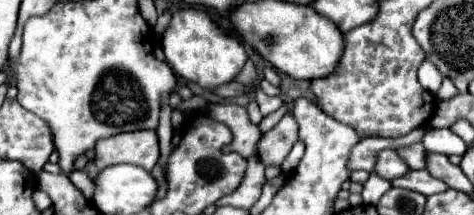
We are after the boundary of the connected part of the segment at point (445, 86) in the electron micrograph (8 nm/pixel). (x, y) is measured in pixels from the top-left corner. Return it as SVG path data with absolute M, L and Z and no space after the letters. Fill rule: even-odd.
M444 78L444 82L442 82L442 86L440 86L440 90L436 92L436 96L440 98L440 100L450 100L450 98L454 98L458 94L458 90L454 88L454 84L452 84L452 80L448 80L448 78Z

